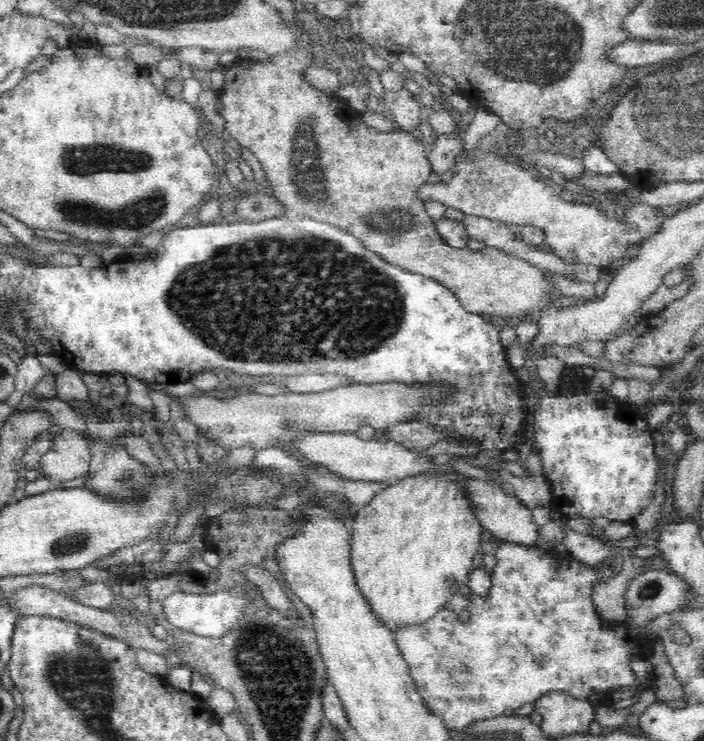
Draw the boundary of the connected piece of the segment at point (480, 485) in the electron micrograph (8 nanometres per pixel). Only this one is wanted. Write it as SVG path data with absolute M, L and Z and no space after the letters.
M470 477L465 484L467 496L473 502L473 509L480 519L481 525L489 530L502 542L511 542L527 547L537 546L539 543L540 525L534 522L532 512L520 500L508 496L498 484L493 481L474 479Z

